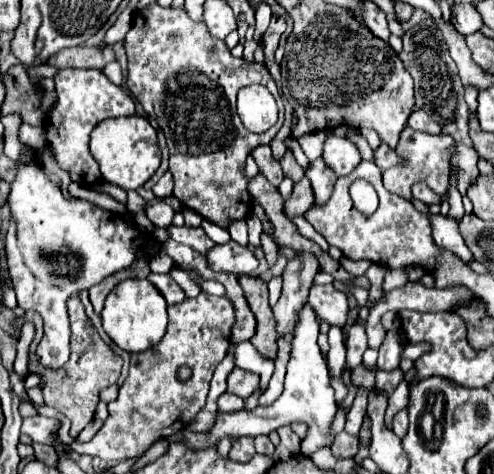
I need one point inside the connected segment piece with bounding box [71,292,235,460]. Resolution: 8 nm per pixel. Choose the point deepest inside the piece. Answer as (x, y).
(153, 404)

